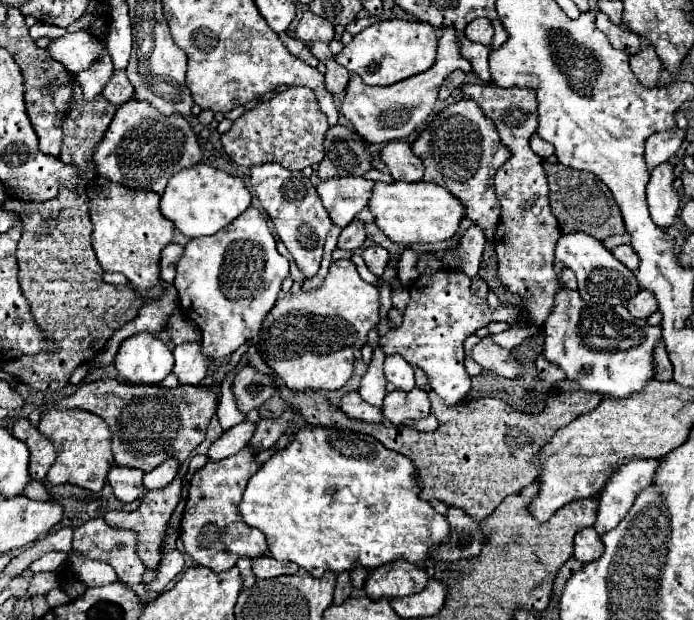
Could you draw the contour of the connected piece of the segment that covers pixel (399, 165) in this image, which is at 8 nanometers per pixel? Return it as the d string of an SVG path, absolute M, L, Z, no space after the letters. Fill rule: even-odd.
M388 142L382 152L380 160L388 166L390 176L400 182L418 182L424 174L424 164L420 158L412 154L408 142Z

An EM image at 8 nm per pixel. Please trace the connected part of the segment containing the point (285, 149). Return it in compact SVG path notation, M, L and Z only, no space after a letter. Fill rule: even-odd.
M288 88L276 94L272 100L260 102L256 108L244 112L230 132L222 134L222 146L226 154L240 166L258 166L266 162L278 162L288 170L302 170L318 164L324 158L324 136L328 122L312 98L312 90Z

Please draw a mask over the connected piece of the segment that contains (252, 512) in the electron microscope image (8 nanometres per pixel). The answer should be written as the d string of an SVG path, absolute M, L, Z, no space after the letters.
M304 426L296 430L294 440L286 444L286 448L276 450L248 480L238 506L242 520L264 532L272 558L296 562L312 576L322 576L324 570L352 570L354 564L378 568L394 560L424 566L428 550L448 538L446 518L418 498L412 462L384 448L376 438L350 430L344 432L322 426Z

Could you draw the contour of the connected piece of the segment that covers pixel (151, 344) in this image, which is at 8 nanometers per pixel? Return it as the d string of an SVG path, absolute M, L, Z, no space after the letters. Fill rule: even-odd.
M144 332L122 342L114 366L132 384L156 384L172 372L174 356L158 336Z

